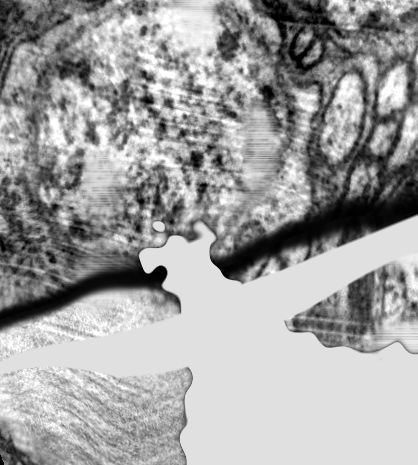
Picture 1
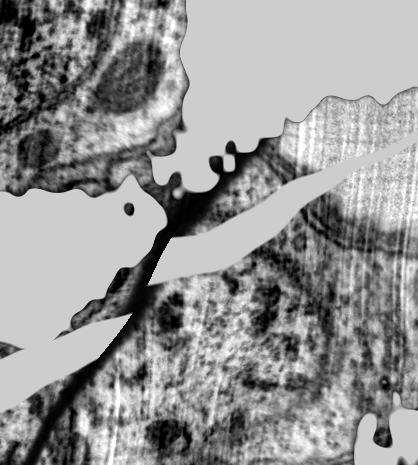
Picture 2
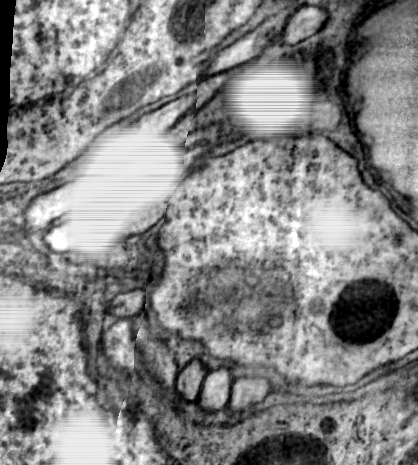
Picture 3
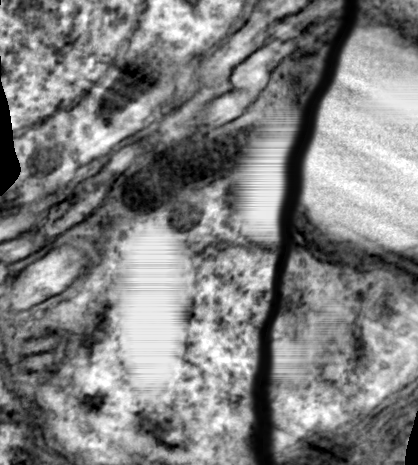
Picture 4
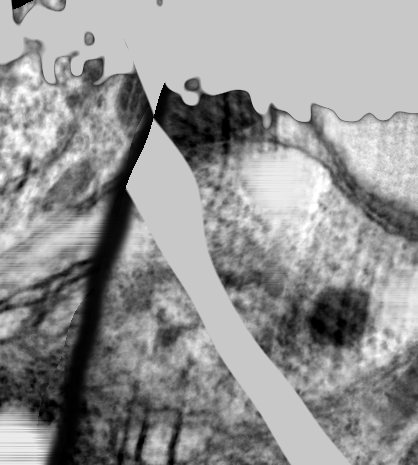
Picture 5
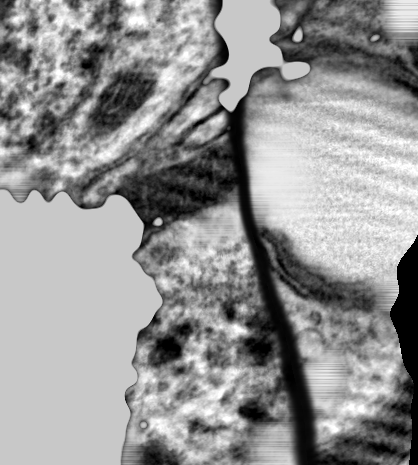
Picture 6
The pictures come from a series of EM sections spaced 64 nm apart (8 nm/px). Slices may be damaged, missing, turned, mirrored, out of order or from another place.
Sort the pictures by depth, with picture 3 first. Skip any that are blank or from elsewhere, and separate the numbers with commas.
3, 5, 6, 2, 4, 1

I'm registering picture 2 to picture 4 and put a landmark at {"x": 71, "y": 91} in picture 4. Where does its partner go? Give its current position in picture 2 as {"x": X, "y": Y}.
{"x": 53, "y": 91}

